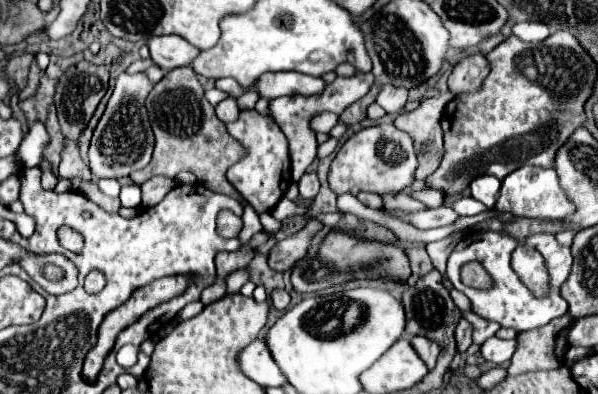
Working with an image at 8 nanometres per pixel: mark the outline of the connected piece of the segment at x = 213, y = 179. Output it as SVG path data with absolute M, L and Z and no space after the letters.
M180 66L170 70L148 94L146 108L156 136L156 146L154 146L152 162L146 168L136 170L132 174L132 180L136 184L144 184L148 178L158 174L176 178L178 172L188 170L196 174L198 182L208 186L212 192L228 194L236 198L242 206L246 206L246 200L226 180L226 170L246 156L246 148L226 132L224 122L216 116L214 106L206 100L204 88L190 66Z

